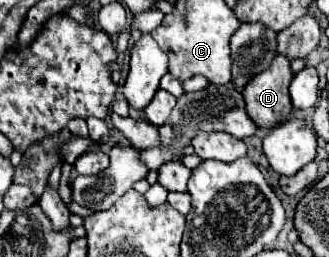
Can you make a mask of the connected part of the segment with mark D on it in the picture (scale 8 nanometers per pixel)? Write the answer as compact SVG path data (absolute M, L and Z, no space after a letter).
M277 54L267 70L257 74L245 88L245 104L251 120L261 128L273 128L285 122L293 110L289 84L293 80L291 58Z

